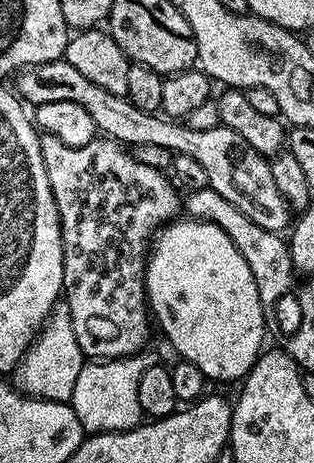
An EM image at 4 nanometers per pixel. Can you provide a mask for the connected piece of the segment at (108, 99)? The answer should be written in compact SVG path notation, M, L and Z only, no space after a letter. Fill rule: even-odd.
M66 58L26 68L18 72L18 79L18 94L28 104L40 107L49 101L75 101L77 105L81 105L81 109L85 109L85 113L89 113L89 117L93 117L96 132L114 139L120 145L130 145L132 148L160 147L175 155L193 157L193 161L205 168L207 185L221 193L225 201L237 205L237 209L241 209L241 213L245 213L249 221L261 225L261 229L266 231L283 233L288 230L293 212L285 197L281 197L277 184L273 182L268 156L257 153L257 149L248 145L238 133L233 133L233 129L222 125L213 129L189 129L184 122L172 121L162 114L137 109L126 97L109 93L101 85L93 85L93 81L89 81L89 77L82 73L77 73L77 69L73 69Z

